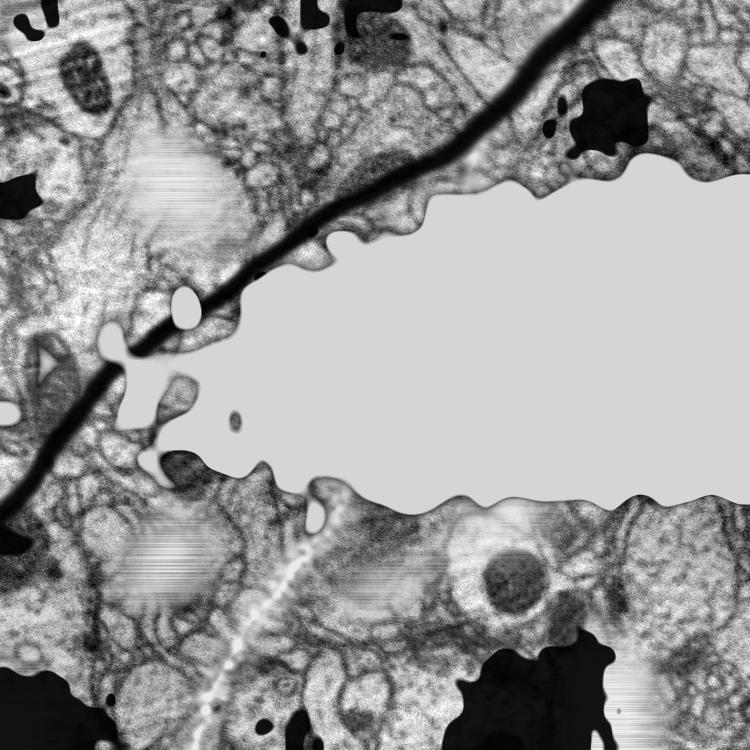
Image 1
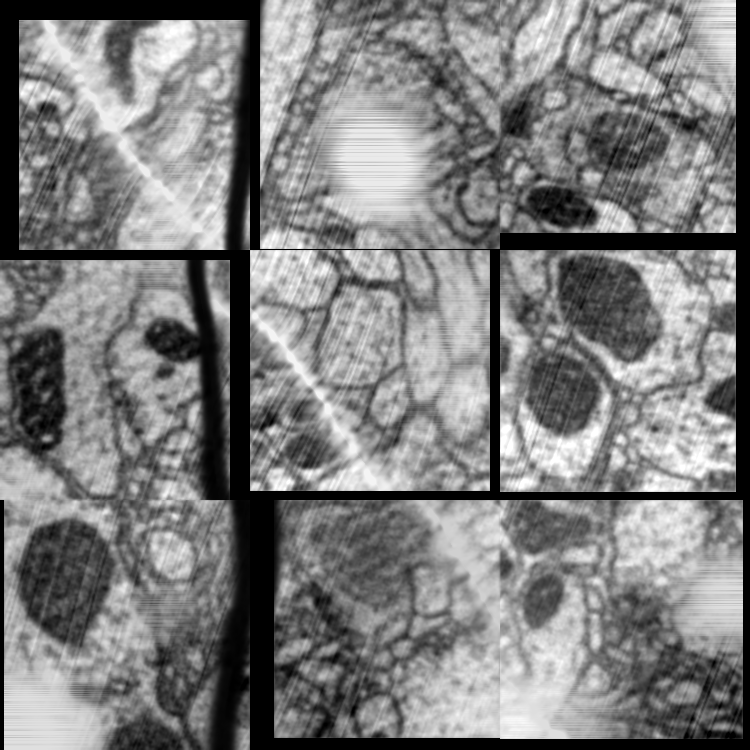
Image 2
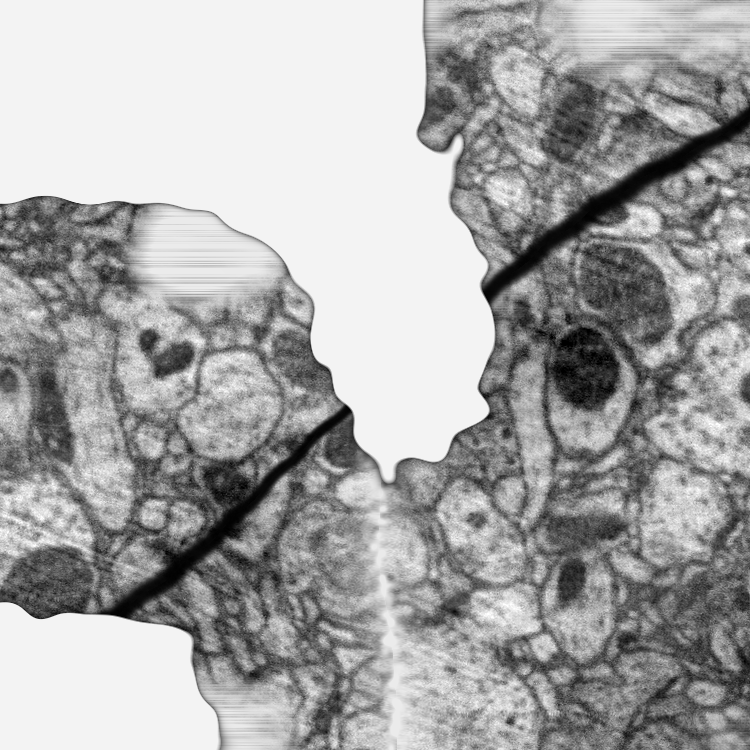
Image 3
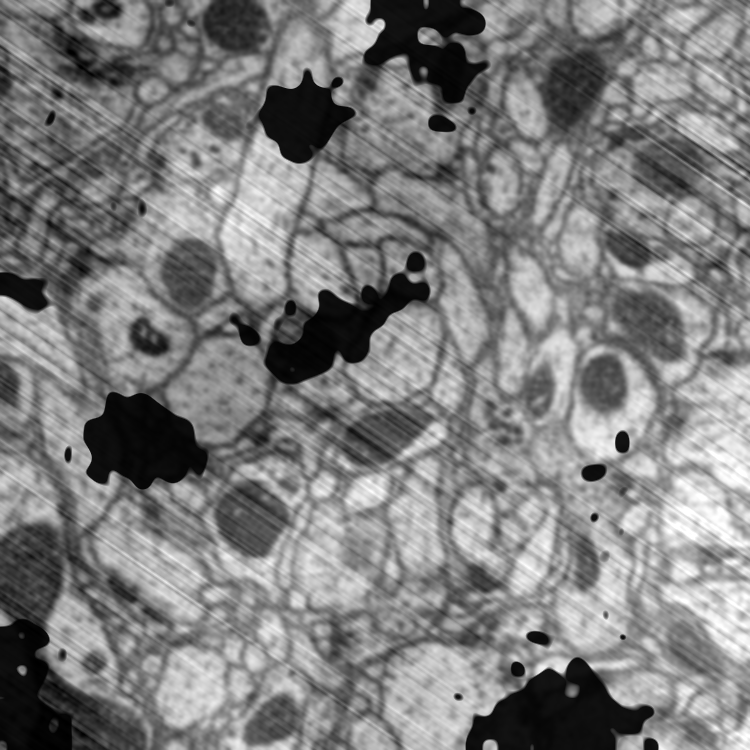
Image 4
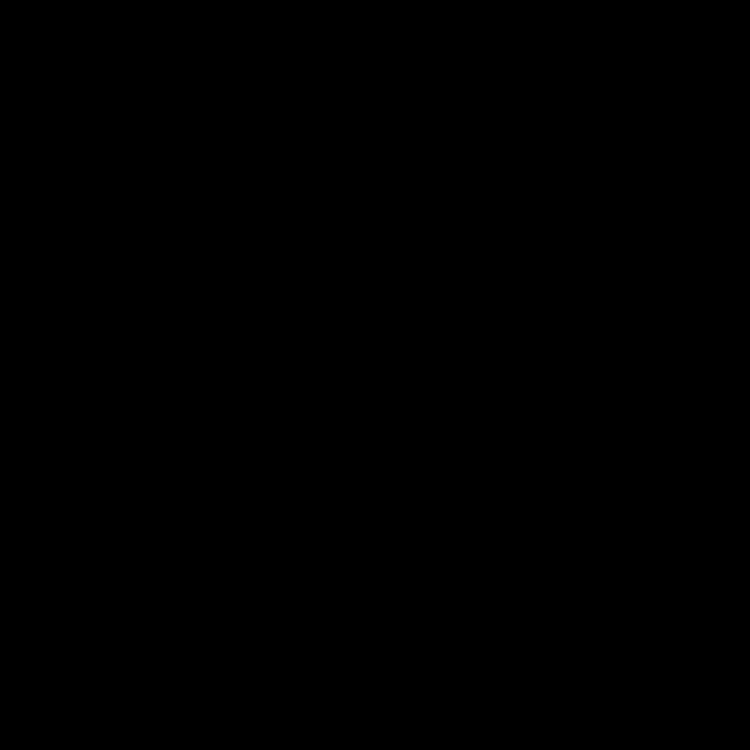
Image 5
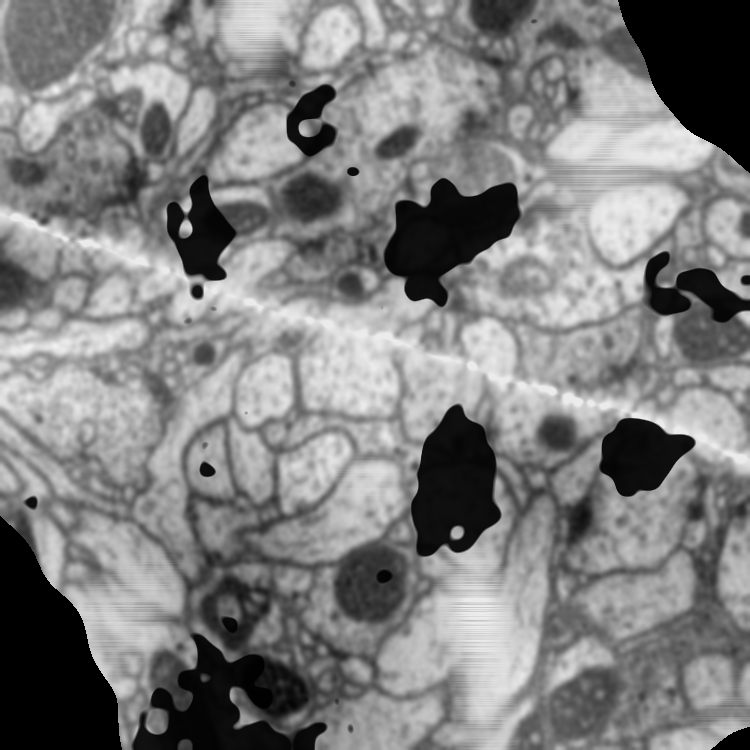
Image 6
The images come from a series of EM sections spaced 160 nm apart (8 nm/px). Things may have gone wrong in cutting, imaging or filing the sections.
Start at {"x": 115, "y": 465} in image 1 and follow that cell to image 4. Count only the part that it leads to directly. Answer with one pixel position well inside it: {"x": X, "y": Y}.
{"x": 189, "y": 494}

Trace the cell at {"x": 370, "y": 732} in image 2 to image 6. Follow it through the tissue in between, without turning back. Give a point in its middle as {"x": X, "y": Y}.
{"x": 738, "y": 225}

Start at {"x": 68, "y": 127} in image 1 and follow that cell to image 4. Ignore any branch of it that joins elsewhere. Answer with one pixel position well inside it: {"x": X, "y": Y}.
{"x": 117, "y": 17}

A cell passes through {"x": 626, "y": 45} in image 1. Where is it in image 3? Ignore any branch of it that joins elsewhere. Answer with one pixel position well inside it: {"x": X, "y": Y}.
{"x": 692, "y": 121}

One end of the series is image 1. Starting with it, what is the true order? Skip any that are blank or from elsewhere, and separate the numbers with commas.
1, 2, 3, 4, 6

